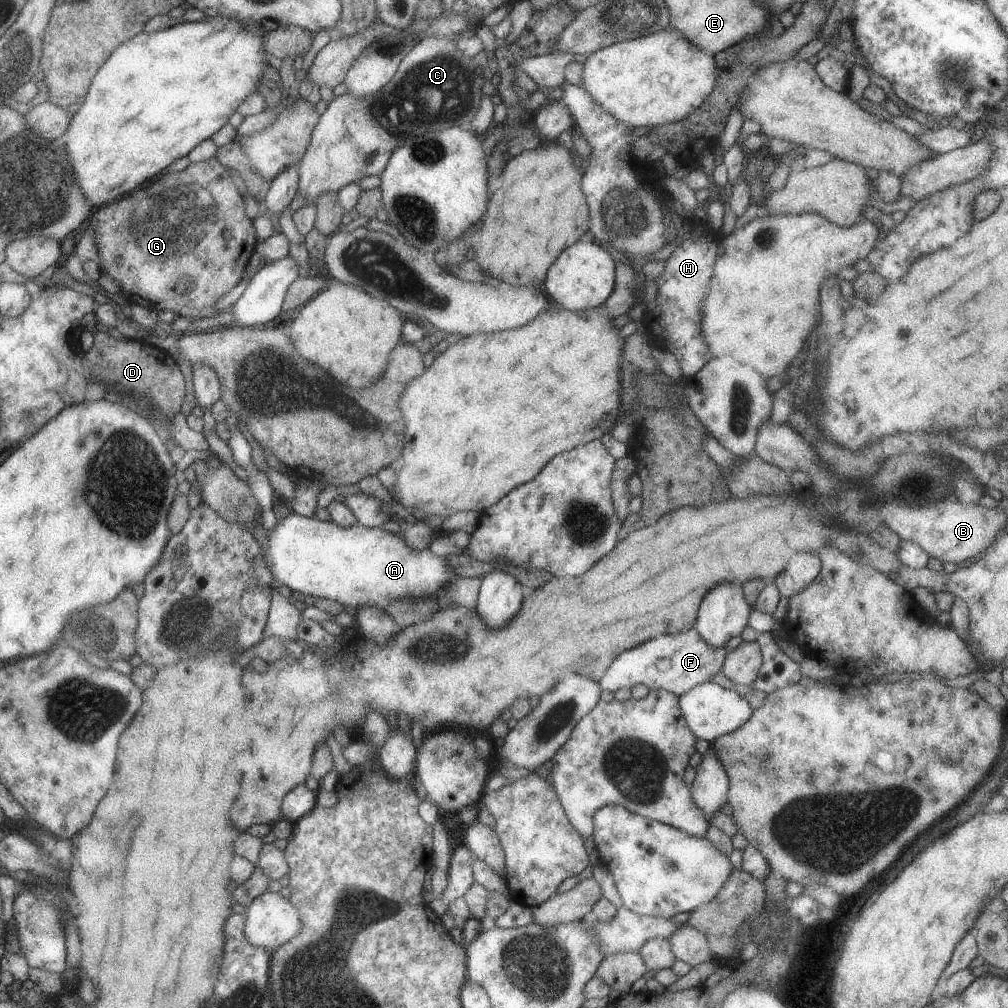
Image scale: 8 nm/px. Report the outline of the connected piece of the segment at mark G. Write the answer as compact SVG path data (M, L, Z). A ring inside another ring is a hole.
M211 157L207 160L198 163L189 163L185 169L176 173L170 173L165 170L161 172L159 176L153 179L145 179L145 182L141 184L139 188L133 187L131 192L125 195L121 195L116 200L103 204L97 208L97 212L92 213L91 225L95 226L95 242L96 242L96 257L95 261L99 265L101 273L107 274L113 278L114 282L120 286L122 296L129 302L138 304L145 307L147 310L155 310L159 312L162 310L168 310L174 312L176 315L190 316L193 319L202 319L203 317L212 317L216 315L215 302L221 298L226 292L229 292L233 286L235 286L244 276L244 268L248 264L249 257L254 253L256 247L256 234L252 225L252 220L245 214L243 199L241 194L237 191L237 187L231 181L228 170L215 158ZM223 230L231 230L231 238L224 240L222 236ZM205 264L211 264L215 269L215 272L211 274L195 274L195 276L189 276L191 272L191 266L195 266L195 270L201 270L201 272L209 272L205 270ZM182 275L186 275L190 279L190 287L188 289L178 289L176 282Z

